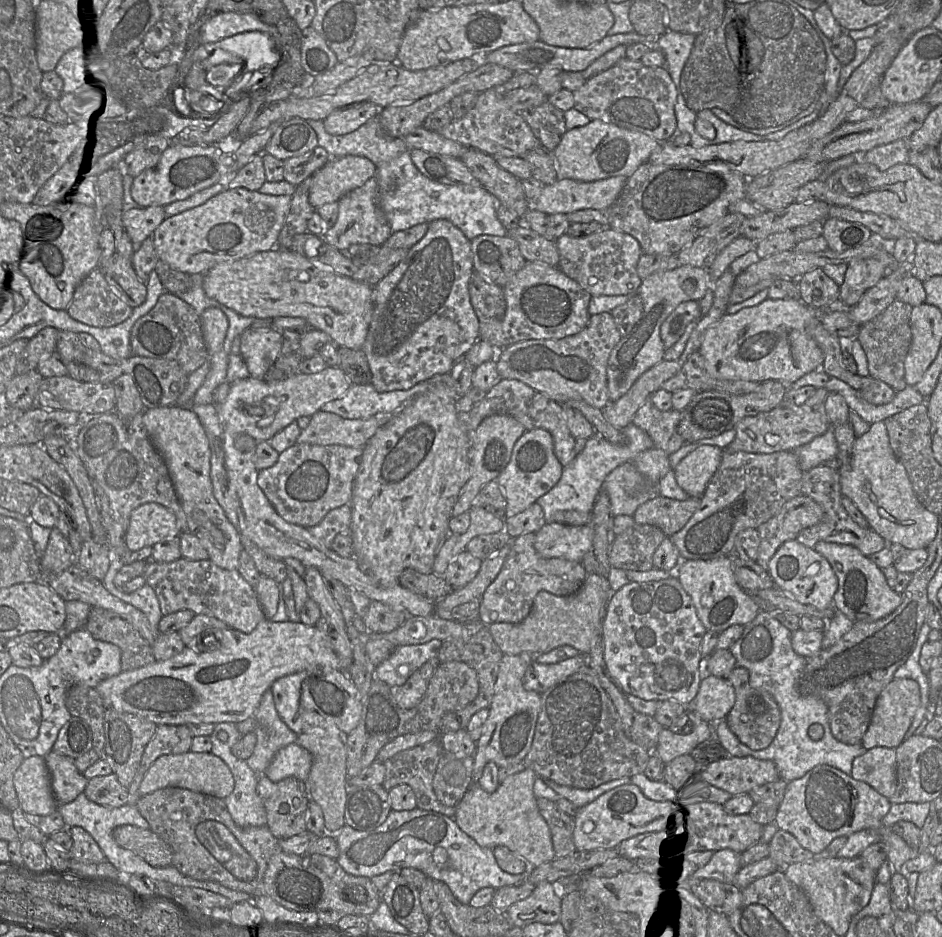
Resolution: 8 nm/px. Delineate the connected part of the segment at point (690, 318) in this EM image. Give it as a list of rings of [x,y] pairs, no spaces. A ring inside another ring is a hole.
[[[697,301],[680,303],[665,319],[660,328],[660,336],[665,351],[681,338],[691,322],[698,321],[701,316],[701,309]]]

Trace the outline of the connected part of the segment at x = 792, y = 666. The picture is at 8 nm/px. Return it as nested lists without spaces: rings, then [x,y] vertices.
[[[760,611],[751,622],[744,625],[739,639],[729,648],[737,666],[749,671],[749,685],[773,696],[781,711],[781,722],[772,743],[760,751],[743,745],[731,732],[725,718],[714,725],[714,736],[729,757],[753,757],[772,761],[779,778],[791,782],[804,776],[817,765],[829,765],[851,776],[853,760],[867,750],[861,745],[848,745],[838,741],[831,733],[828,708],[824,701],[805,696],[799,691],[799,680],[807,659],[798,655],[792,647],[792,632],[769,612]]]

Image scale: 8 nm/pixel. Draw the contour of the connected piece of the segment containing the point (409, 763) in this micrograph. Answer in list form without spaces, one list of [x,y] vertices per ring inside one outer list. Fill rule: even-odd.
[[[439,739],[398,752],[384,761],[386,773],[382,786],[390,791],[397,785],[407,784],[411,786],[415,793],[416,806],[419,809],[439,812],[453,818],[456,807],[446,806],[441,803],[433,790],[433,778],[437,765],[444,752]]]

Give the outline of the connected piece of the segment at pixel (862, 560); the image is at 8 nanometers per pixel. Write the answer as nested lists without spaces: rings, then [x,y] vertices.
[[[819,541],[813,549],[829,561],[837,576],[838,589],[833,598],[834,609],[841,611],[853,623],[877,621],[891,614],[901,604],[901,594],[888,586],[882,569],[857,548]]]

